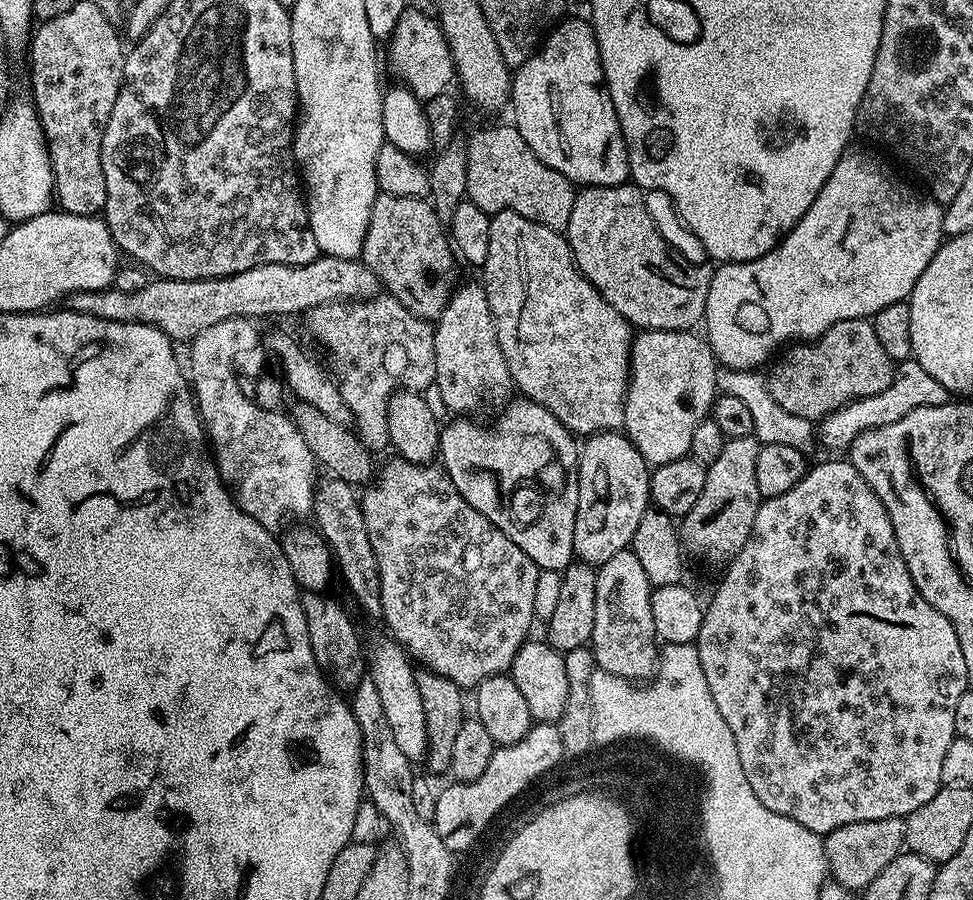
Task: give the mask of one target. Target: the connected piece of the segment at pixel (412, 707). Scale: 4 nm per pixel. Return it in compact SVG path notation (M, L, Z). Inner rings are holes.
M391 638L380 640L372 648L372 657L366 664L372 667L370 678L378 686L378 695L382 698L382 714L386 714L386 723L394 733L394 742L413 762L423 761L428 754L428 735L426 734L426 714L422 710L422 694L418 694L416 681L417 669L412 668L413 661L407 652Z

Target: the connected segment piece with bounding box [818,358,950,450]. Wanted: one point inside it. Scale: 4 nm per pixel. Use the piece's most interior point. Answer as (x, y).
(911, 387)

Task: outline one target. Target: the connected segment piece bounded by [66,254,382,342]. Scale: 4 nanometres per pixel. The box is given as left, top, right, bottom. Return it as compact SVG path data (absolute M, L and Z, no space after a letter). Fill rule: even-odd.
M323 254L309 264L263 264L250 270L242 270L242 274L223 276L217 280L169 280L152 278L142 290L135 294L122 294L115 286L105 288L102 292L75 292L67 297L66 304L71 311L90 314L94 318L113 320L114 322L134 322L149 324L162 334L166 334L174 342L190 342L202 330L214 326L217 322L226 322L239 316L257 318L256 316L292 316L295 312L306 314L314 306L333 304L339 300L368 300L381 291L380 279L368 269L367 264L359 259L347 260Z

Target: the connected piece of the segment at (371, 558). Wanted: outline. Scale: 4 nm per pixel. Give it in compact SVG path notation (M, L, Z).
M335 478L321 479L316 486L316 497L312 503L312 516L315 527L328 542L332 550L338 576L344 579L346 587L352 591L354 599L368 616L379 617L382 613L380 597L380 575L374 546L366 534L366 518L360 509L360 496L353 485Z

